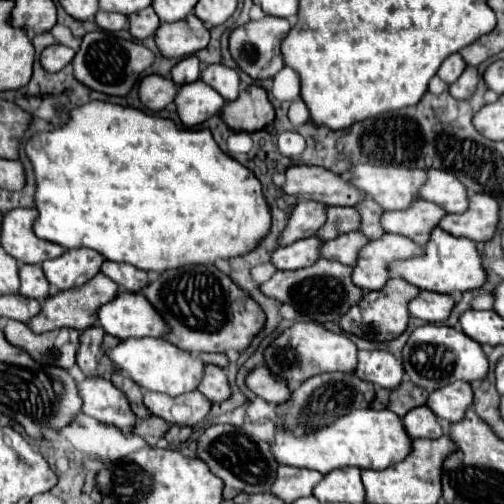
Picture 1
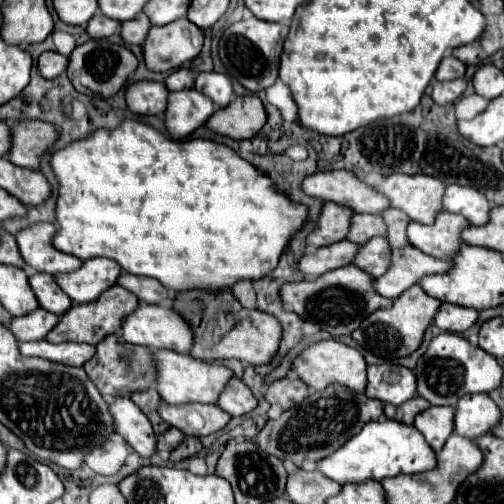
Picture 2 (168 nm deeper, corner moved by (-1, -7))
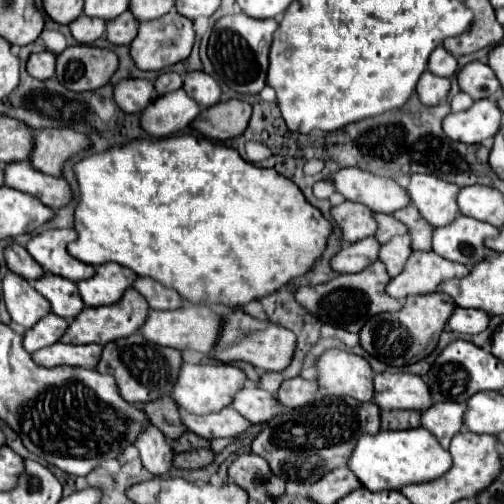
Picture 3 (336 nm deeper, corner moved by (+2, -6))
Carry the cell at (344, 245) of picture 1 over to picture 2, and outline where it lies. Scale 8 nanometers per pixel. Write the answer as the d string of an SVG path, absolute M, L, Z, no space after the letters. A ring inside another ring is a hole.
M377 236L363 244L361 252L353 260L355 266L371 272L371 276L383 276L391 266L391 246L385 236Z

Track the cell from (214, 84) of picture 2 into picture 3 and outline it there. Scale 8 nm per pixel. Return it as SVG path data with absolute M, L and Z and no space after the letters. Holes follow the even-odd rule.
M204 71L188 73L184 79L184 91L188 91L188 95L192 95L192 99L196 99L202 109L216 105L222 95L216 79Z

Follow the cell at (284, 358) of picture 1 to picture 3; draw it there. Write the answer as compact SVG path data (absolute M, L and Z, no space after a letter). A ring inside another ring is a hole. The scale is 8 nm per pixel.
M326 349L316 359L318 391L322 395L354 397L358 401L372 401L372 367L360 355L344 349Z

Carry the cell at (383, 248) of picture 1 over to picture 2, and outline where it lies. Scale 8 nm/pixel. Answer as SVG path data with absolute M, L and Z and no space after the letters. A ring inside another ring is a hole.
M415 246L393 250L393 264L389 272L375 280L375 290L385 298L397 298L421 278L429 274L445 274L451 270L451 260L437 260Z

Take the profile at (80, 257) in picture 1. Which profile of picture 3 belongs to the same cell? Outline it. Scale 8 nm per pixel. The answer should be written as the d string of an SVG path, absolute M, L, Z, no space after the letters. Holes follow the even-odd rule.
M102 263L92 277L78 281L76 287L86 305L110 305L122 297L134 279L136 273L128 267L118 263Z

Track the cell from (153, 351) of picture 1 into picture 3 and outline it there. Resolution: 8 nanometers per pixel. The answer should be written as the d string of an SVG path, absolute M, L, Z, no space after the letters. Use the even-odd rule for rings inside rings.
M182 363L180 367L180 379L176 379L176 387L172 389L172 399L176 405L188 413L194 415L206 415L220 411L232 403L232 397L236 391L244 387L246 375L242 369L234 365L190 365Z

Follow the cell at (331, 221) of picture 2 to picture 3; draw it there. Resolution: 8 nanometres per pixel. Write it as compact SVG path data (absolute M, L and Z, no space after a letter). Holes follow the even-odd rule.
M344 201L336 207L332 207L330 213L342 231L342 235L340 235L342 241L346 241L346 243L356 243L364 237L370 237L376 231L374 213L362 203Z

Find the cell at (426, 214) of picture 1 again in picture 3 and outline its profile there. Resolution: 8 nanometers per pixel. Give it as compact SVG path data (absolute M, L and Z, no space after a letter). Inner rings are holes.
M458 215L450 225L436 227L432 231L432 251L448 261L456 261L472 269L474 263L482 261L490 253L484 247L484 239L494 237L496 233L498 229L488 223Z

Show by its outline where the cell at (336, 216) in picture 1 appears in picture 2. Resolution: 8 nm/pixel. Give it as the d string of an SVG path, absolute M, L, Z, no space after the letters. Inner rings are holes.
M355 214L355 220L351 224L351 232L347 240L365 244L365 240L371 240L375 236L383 236L387 232L387 224L377 214Z

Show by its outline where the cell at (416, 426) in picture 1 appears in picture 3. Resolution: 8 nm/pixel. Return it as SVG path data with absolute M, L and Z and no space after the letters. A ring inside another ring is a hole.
M434 403L430 409L422 413L422 427L428 429L438 443L448 449L454 433L462 429L462 417L466 411L466 403Z

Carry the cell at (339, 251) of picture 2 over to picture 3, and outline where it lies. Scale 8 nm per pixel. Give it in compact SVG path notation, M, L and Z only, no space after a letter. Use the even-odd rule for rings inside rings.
M366 237L352 245L344 245L332 259L330 267L336 273L356 273L362 271L366 265L378 259L380 243L374 237Z

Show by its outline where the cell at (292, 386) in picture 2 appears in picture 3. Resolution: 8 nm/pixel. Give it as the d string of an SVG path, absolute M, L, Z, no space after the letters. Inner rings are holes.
M302 377L286 379L286 381L280 385L278 401L280 401L282 405L286 405L288 409L302 407L302 405L314 401L316 389L318 389L316 381L306 381L306 379L302 379Z

